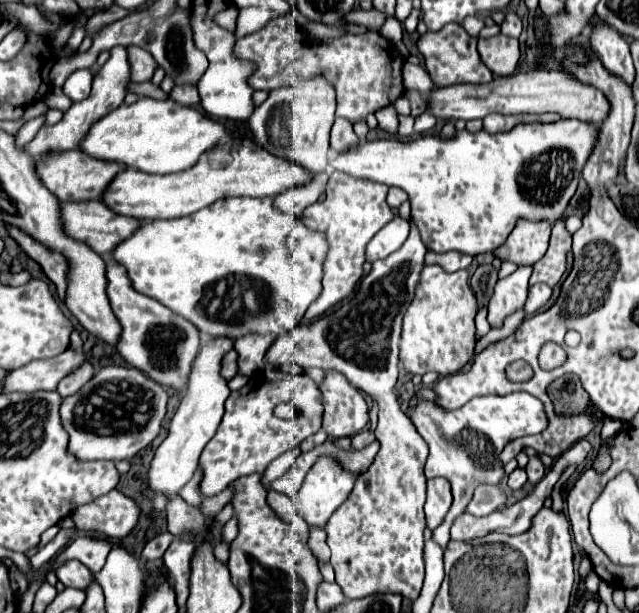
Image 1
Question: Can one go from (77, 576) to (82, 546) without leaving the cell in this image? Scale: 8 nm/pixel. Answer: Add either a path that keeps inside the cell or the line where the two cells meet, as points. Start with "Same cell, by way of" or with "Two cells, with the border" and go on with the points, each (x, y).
Two cells, with the border (55, 572), (64, 562), (77, 560), (78, 562), (81, 562), (83, 565), (85, 565), (87, 569), (89, 569), (90, 574), (94, 574)

